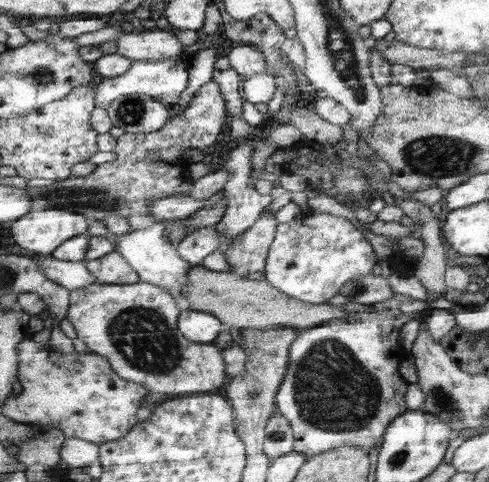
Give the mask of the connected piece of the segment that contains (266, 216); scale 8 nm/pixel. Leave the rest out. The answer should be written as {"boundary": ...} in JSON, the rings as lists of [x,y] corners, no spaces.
{"boundary":[[[267,209],[257,224],[243,236],[229,240],[225,234],[219,234],[219,250],[231,265],[231,272],[241,277],[247,277],[247,273],[264,272],[278,233],[278,225],[276,213]]]}

